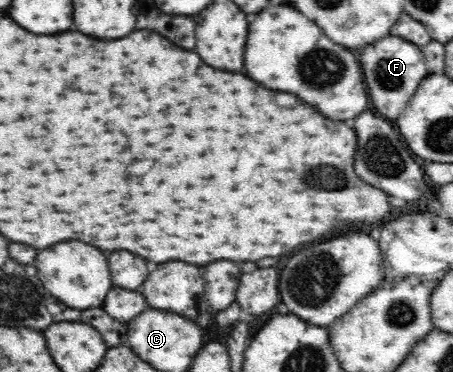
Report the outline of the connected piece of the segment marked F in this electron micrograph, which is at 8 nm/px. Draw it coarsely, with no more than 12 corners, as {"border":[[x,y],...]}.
{"border":[[393,35],[361,49],[371,105],[402,112],[428,74],[420,46]]}

